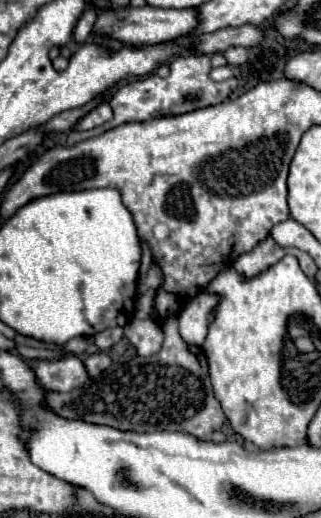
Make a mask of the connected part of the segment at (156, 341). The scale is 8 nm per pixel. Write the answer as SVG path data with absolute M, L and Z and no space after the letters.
M133 318L125 326L125 336L137 348L139 356L155 354L163 344L163 330L155 320L137 320Z

